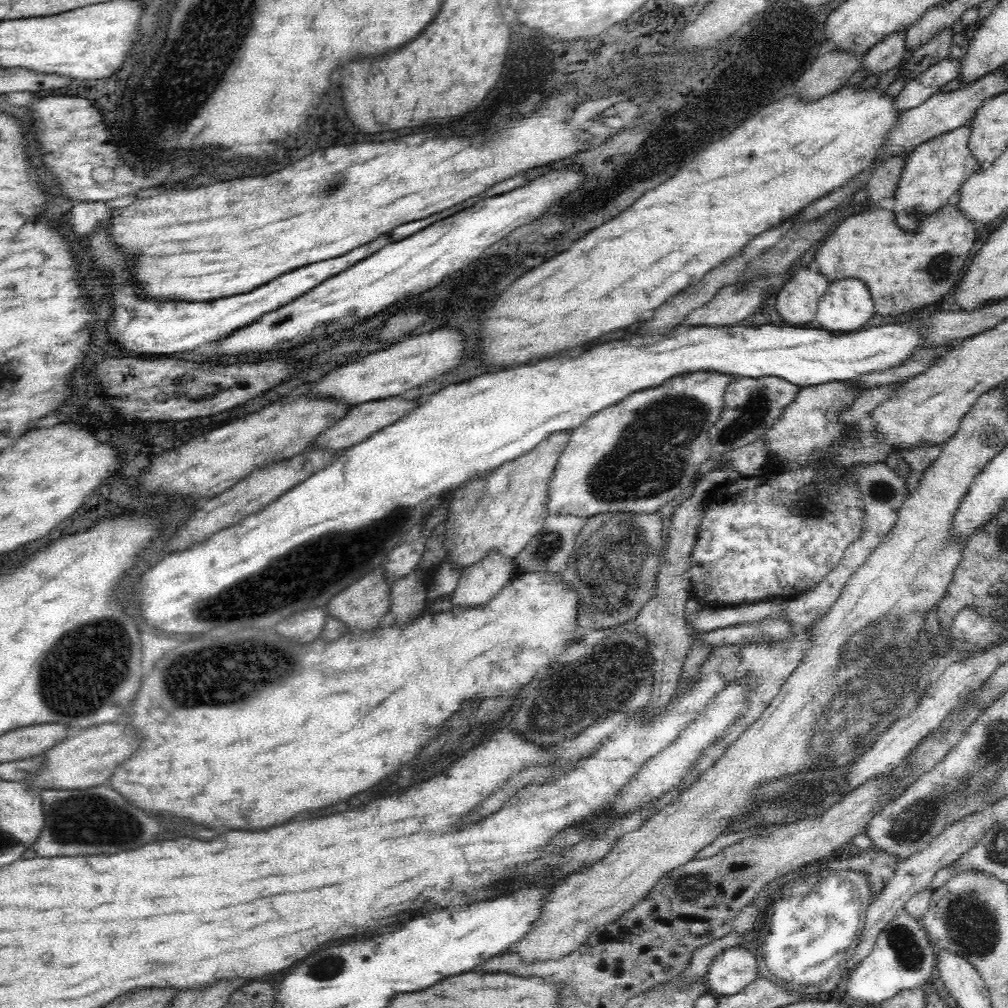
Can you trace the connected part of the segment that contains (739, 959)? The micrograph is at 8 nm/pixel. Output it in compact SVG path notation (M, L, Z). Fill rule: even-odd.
M744 946L724 948L716 954L708 968L704 981L716 996L734 996L758 977L756 958Z

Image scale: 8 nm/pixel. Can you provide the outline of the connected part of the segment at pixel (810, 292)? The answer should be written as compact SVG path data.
M799 268L792 278L780 288L776 310L788 325L808 325L814 323L820 297L824 297L831 283L819 271Z

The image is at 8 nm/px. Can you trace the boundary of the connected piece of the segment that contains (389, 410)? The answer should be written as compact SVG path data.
M392 396L355 405L351 411L347 412L347 415L342 420L336 421L328 430L320 434L318 440L310 447L340 450L342 452L348 447L364 442L365 439L370 438L376 431L382 430L385 426L390 426L397 419L404 418L409 412L415 411L424 400L424 397L405 399L399 396Z

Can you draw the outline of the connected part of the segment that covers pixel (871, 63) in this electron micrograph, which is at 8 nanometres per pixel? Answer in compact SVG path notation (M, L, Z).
M906 26L904 30L896 30L895 33L877 42L866 53L861 68L868 70L869 74L885 73L890 68L894 68L902 60L908 29L909 26Z

